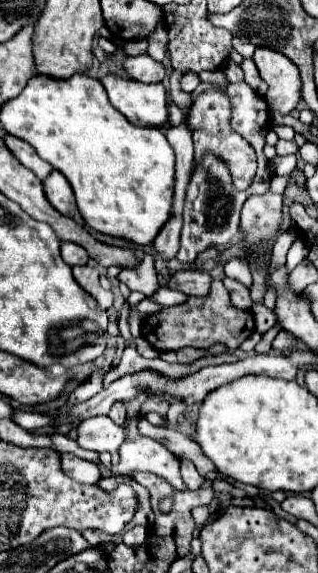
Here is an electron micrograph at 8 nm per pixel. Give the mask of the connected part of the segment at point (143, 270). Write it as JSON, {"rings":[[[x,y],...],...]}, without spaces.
{"rings":[[[147,253],[145,259],[137,267],[123,269],[117,279],[121,283],[125,283],[131,291],[139,291],[145,297],[151,297],[159,289],[157,275],[155,275],[155,267],[153,267],[153,259],[155,259],[153,253]]]}

